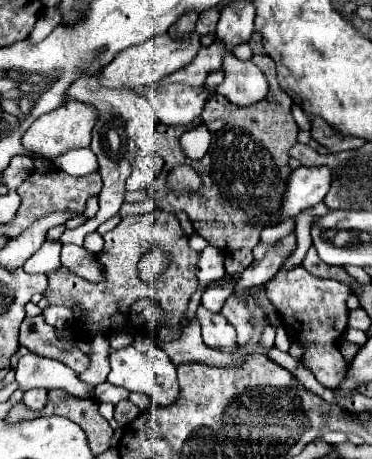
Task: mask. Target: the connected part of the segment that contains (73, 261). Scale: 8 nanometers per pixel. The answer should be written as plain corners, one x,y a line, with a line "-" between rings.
75,244
61,246
61,264
71,268
85,280
101,280
101,276
103,276
103,270
97,264
97,260
93,258
93,254

